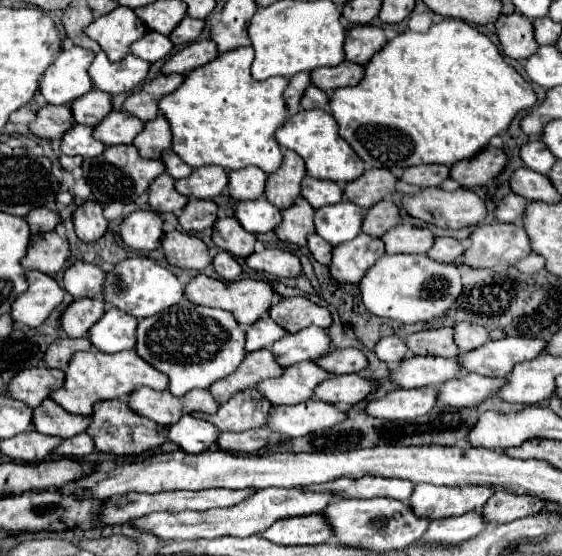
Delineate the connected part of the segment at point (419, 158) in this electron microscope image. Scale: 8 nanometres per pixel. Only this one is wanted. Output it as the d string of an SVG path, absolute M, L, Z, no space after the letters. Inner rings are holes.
M443 20L429 32L403 32L371 58L365 78L353 88L339 88L331 96L331 112L339 124L339 134L359 154L369 168L403 170L419 164L453 166L463 158L479 154L493 136L509 128L519 112L537 104L533 86L505 62L497 46L477 28L463 20Z

